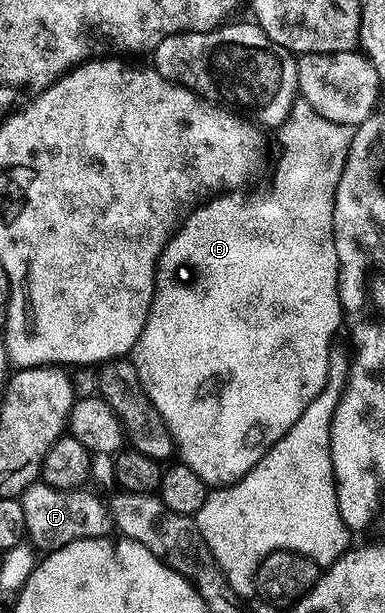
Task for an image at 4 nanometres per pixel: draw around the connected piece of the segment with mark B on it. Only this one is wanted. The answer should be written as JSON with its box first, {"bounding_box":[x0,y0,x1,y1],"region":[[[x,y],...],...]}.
{"bounding_box":[133,98,352,486],"region":[[[299,98],[295,101],[287,123],[282,129],[283,153],[275,164],[268,192],[247,192],[248,190],[227,190],[197,208],[186,213],[183,224],[175,231],[175,236],[165,246],[158,266],[155,267],[155,293],[151,309],[147,315],[141,336],[137,338],[133,357],[139,363],[137,383],[143,393],[151,399],[153,406],[161,414],[171,439],[175,441],[178,459],[188,464],[208,486],[222,486],[240,480],[280,438],[305,414],[305,406],[321,394],[327,381],[329,350],[336,343],[335,331],[344,323],[343,307],[339,301],[339,259],[335,245],[333,212],[337,182],[343,173],[347,155],[351,149],[352,129],[322,117],[311,108],[309,102]]]}

